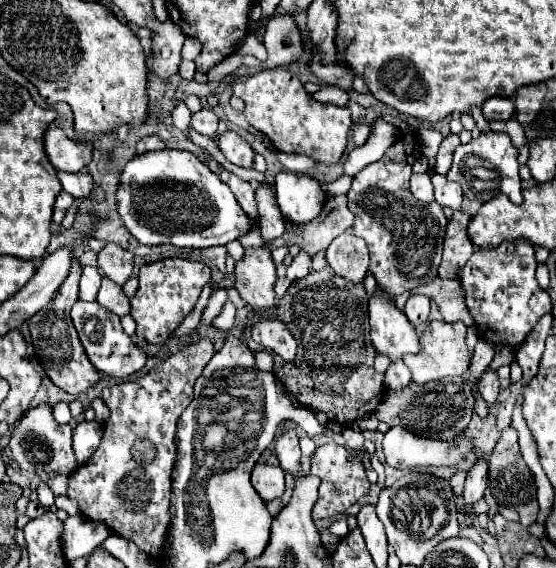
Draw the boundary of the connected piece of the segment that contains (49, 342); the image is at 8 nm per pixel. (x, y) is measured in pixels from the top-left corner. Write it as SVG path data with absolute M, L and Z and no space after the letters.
M72 258L72 268L70 268L68 278L60 284L56 296L52 298L52 302L48 306L50 316L32 316L28 320L32 342L34 342L34 352L36 352L36 356L40 356L42 368L46 370L48 378L60 390L64 390L64 392L68 392L72 396L78 396L78 394L86 392L88 388L92 388L102 378L100 372L90 364L88 356L86 356L86 350L82 348L82 344L78 340L76 328L72 324L72 318L68 316L72 304L78 300L78 282L80 282L80 270L82 270L80 266L82 266L80 260Z

